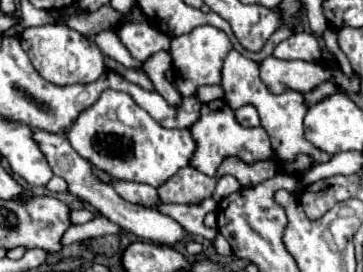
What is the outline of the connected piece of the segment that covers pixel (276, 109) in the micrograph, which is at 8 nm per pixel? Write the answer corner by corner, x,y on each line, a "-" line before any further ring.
232,50
224,58
222,88
224,88
224,98
232,110
238,110
244,104
252,104
258,110
260,120
262,120
262,128
270,136
270,144
272,144
276,160
292,162
292,158
296,158
296,154
308,154
310,158
316,158
316,162
328,162
330,156
326,152
318,150
316,146
312,146
304,138
302,120
304,120
304,114
308,110
308,106
304,104
304,96
296,90
284,90
282,94
272,94
270,88
266,88
262,78
260,78
260,64
258,62
252,62
248,58
244,58
240,52

